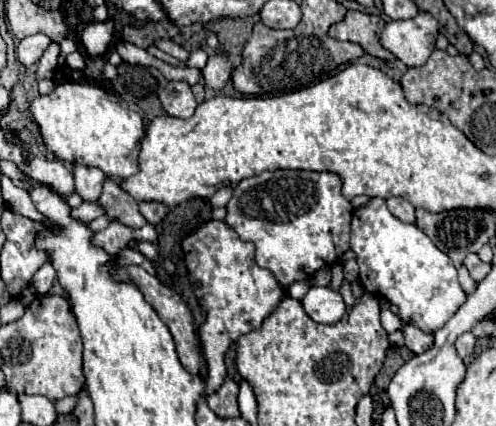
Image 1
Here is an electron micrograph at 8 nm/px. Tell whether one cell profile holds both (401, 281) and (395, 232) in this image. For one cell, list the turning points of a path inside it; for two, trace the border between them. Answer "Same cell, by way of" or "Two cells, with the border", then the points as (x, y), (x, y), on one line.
Same cell, by way of (404, 275), (396, 256)

